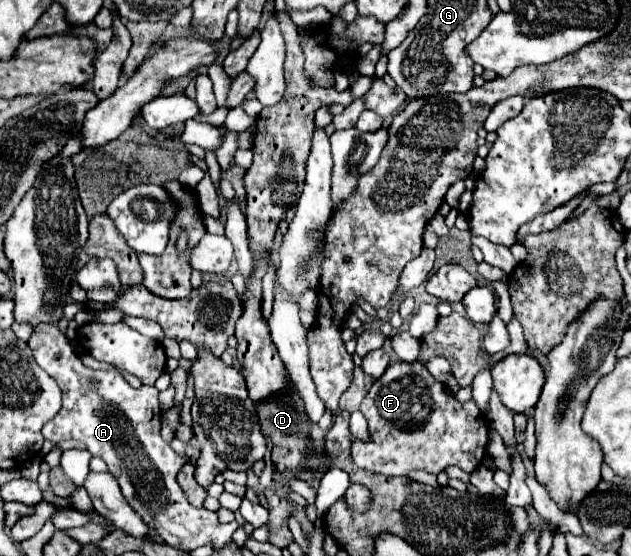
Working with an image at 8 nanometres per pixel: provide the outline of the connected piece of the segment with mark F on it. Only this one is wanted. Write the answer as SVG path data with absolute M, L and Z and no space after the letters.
M394 362L374 380L360 412L370 428L368 440L352 436L352 458L358 468L384 476L406 476L412 470L438 474L448 466L474 472L486 454L486 422L476 402L458 402L420 362Z

